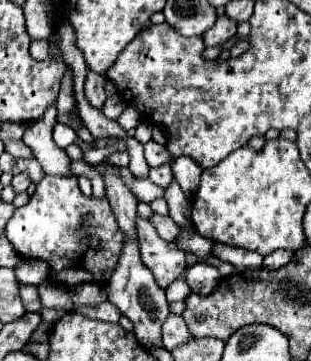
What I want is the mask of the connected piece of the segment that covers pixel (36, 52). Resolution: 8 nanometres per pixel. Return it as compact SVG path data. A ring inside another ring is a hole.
M32 41L30 55L36 59L46 59L48 57L48 41Z

